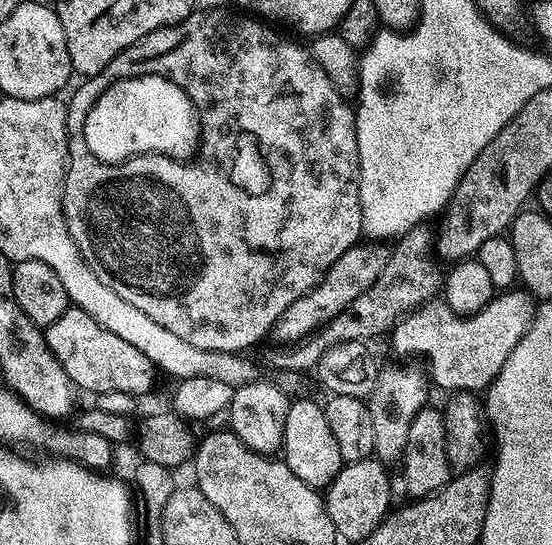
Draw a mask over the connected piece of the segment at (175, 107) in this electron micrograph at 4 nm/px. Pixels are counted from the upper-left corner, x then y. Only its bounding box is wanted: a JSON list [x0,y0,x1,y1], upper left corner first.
[84,76,200,164]

